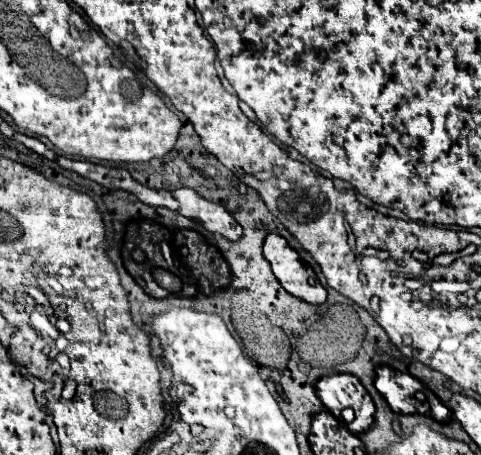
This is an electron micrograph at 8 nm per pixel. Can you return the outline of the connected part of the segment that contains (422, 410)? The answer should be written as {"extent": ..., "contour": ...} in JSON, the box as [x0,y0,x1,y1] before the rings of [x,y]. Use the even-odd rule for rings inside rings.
{"extent":[374,364,450,422],"contour":[[[386,364],[376,366],[374,386],[398,414],[424,414],[438,422],[446,422],[450,416],[448,406],[444,406],[420,380]]]}

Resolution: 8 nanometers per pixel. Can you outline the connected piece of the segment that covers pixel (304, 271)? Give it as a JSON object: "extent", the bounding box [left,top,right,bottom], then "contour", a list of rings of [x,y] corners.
{"extent":[264,232,326,304],"contour":[[[270,232],[264,240],[264,258],[270,262],[274,276],[286,292],[310,304],[322,304],[326,300],[326,290],[318,282],[314,270],[308,264],[302,264],[298,252],[290,248],[286,238]]]}

